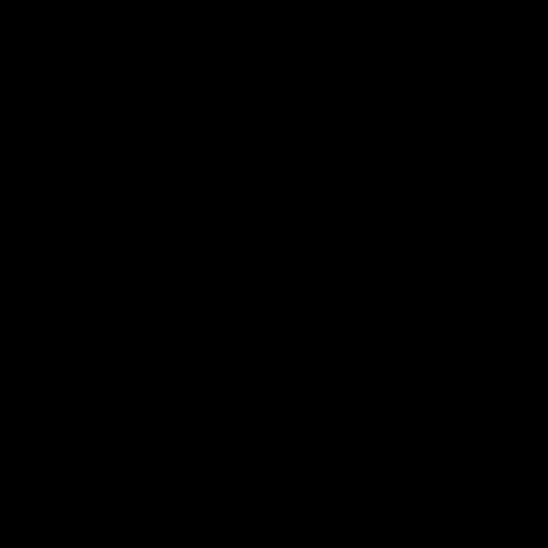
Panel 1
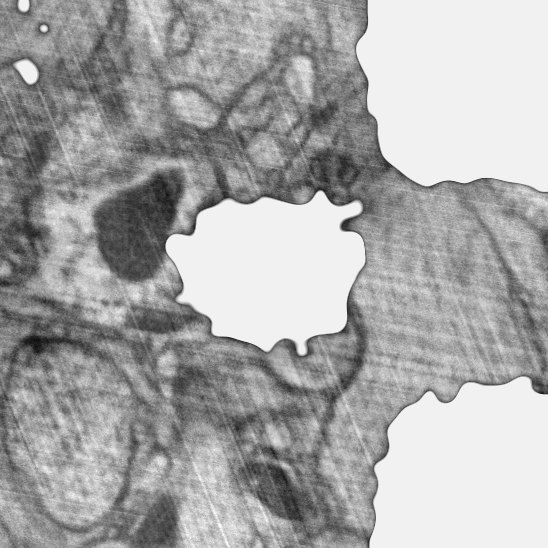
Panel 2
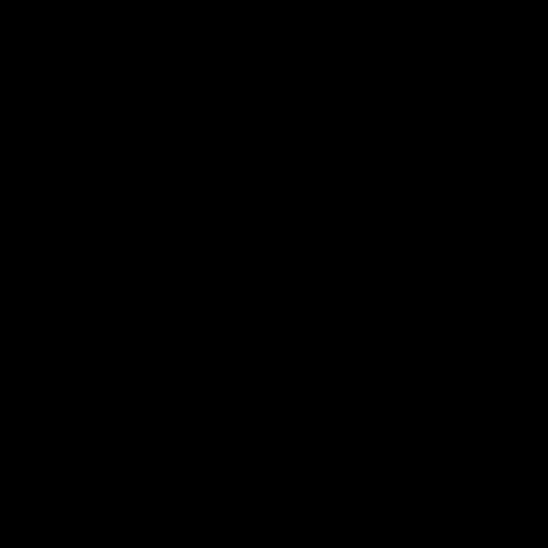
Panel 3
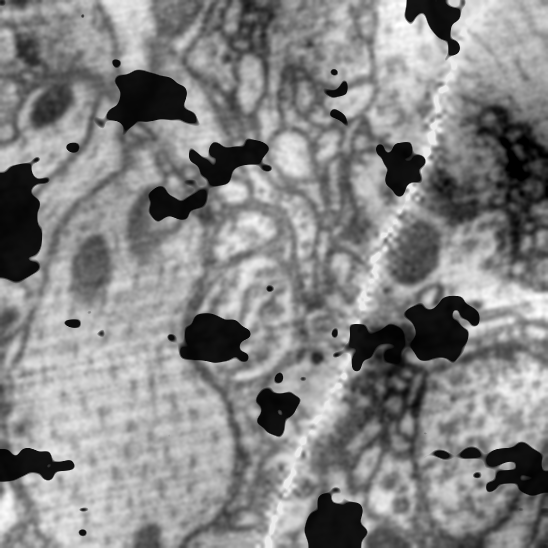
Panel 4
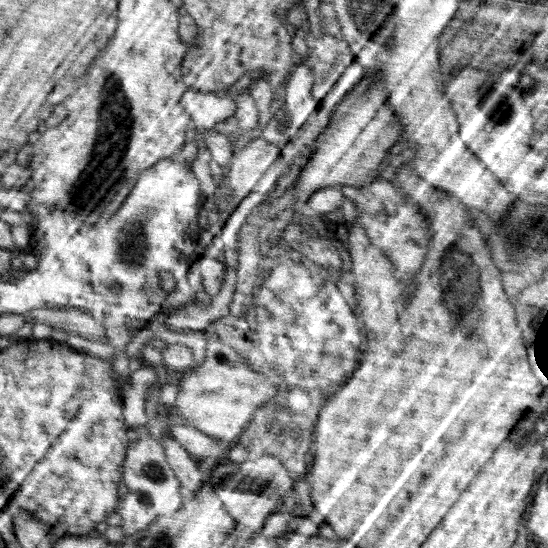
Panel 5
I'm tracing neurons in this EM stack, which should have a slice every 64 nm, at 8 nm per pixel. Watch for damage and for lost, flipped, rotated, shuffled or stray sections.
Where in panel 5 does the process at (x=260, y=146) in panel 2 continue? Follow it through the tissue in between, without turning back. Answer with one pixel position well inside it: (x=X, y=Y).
(x=255, y=169)

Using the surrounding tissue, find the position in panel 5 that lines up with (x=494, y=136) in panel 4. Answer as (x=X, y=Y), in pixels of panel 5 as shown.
(x=49, y=128)

